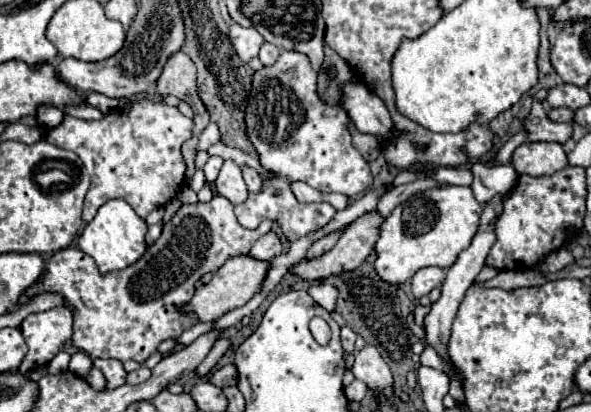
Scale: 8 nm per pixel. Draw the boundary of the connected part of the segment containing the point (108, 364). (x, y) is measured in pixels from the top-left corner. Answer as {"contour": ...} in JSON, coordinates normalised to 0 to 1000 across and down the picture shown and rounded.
{"contour":[[[157,871],[157,891],[171,896],[171,905],[178,910],[178,925],[181,925],[181,944],[198,944],[212,930],[215,920],[215,905],[205,886],[205,876],[195,876],[195,871]]]}

